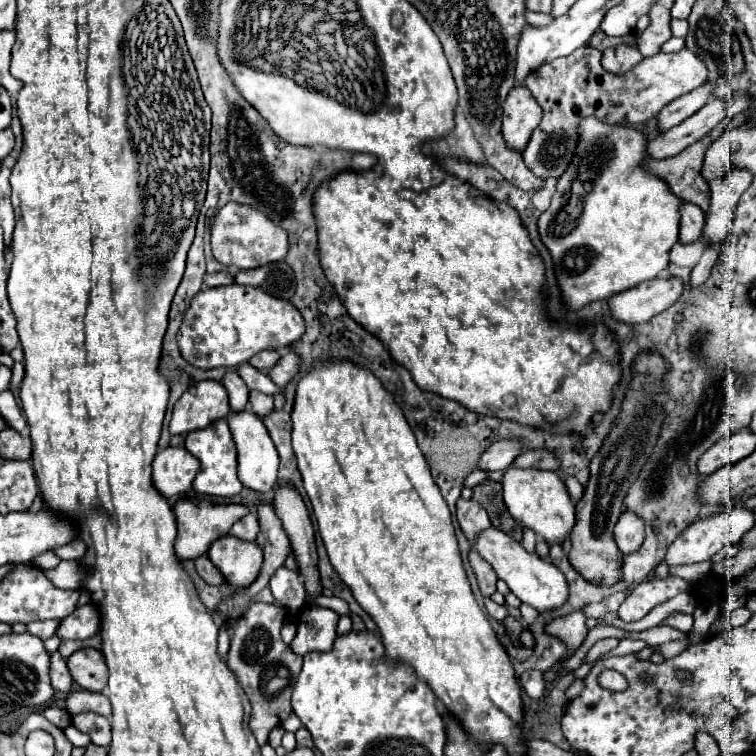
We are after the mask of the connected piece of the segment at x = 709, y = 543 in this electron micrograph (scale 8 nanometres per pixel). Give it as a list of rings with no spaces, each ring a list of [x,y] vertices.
[[[735,507],[731,511],[727,511],[725,515],[721,513],[715,513],[715,515],[709,515],[705,519],[699,519],[695,523],[691,523],[687,527],[687,531],[681,533],[681,537],[677,537],[663,563],[667,563],[667,567],[673,567],[673,565],[691,565],[691,563],[699,563],[699,561],[709,561],[715,553],[719,553],[723,547],[727,545],[735,545],[739,543],[739,539],[755,525],[755,519],[753,519],[753,511],[745,509],[745,507]]]

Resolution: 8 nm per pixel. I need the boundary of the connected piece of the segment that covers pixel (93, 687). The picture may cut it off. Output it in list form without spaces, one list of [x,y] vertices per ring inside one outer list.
[[[79,649],[67,659],[73,681],[87,691],[103,691],[107,685],[107,665],[99,651]]]

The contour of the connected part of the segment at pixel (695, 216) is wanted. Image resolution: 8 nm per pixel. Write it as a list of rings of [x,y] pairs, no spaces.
[[[683,203],[681,207],[681,225],[679,225],[679,241],[681,243],[695,243],[701,239],[703,225],[705,225],[705,213],[695,207],[693,203]]]

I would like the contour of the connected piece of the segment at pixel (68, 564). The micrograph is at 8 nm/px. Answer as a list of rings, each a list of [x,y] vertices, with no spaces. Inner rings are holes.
[[[61,561],[55,569],[47,569],[45,575],[57,587],[79,589],[83,577],[87,575],[87,569],[81,567],[77,561]]]

